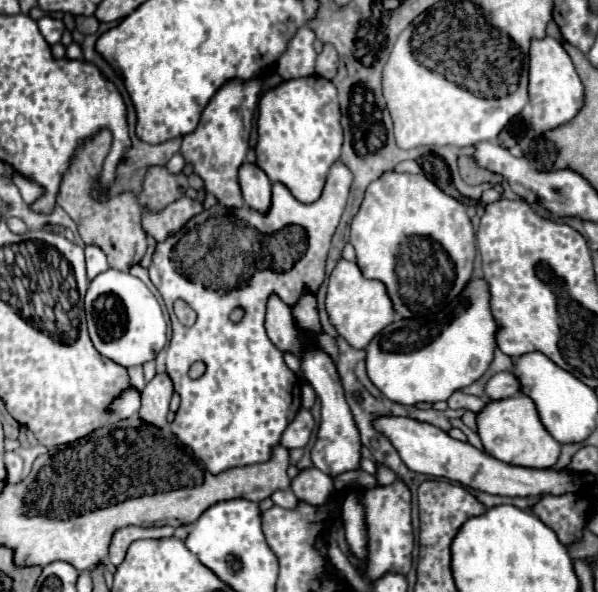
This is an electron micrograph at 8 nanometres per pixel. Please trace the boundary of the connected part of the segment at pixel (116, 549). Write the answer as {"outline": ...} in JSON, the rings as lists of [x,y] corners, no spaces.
{"outline":[[[124,526],[120,530],[114,532],[112,536],[112,542],[110,542],[110,548],[108,548],[108,558],[114,566],[118,566],[124,556],[126,556],[126,550],[128,546],[134,542],[134,540],[140,540],[140,538],[168,538],[174,534],[174,528],[172,526],[152,526],[152,528],[142,528],[142,526]]]}

